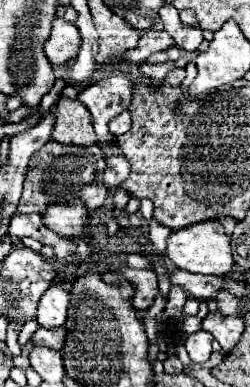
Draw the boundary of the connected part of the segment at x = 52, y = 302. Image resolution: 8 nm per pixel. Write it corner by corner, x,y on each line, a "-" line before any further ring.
50,286
48,292
40,298
36,320
42,328
58,328
66,322
66,312
68,312
68,302
70,302
70,292
62,286

